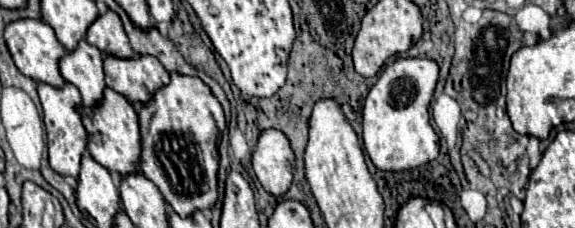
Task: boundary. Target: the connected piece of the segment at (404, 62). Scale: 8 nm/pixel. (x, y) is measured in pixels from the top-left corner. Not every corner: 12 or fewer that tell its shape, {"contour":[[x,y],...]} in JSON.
{"contour":[[398,58],[364,100],[380,170],[434,160],[438,64]]}

